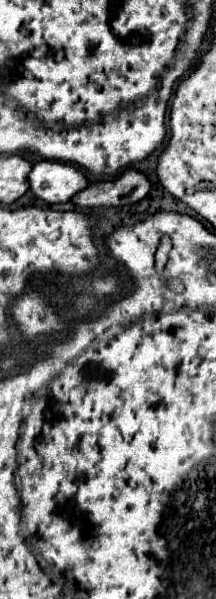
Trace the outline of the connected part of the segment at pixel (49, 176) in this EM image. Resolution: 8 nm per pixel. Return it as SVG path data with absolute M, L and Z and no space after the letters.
M39 160L29 174L29 184L37 198L49 204L59 204L69 202L77 192L85 190L89 186L89 180L75 164Z

